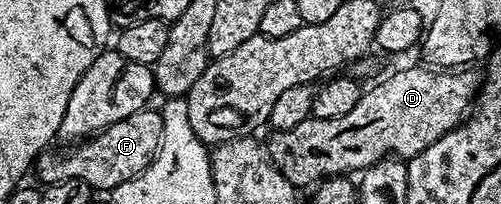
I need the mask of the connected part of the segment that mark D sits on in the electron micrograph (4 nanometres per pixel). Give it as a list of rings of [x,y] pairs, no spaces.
[[[416,65],[405,66],[370,90],[368,87],[359,104],[347,116],[339,116],[339,120],[311,116],[303,124],[295,124],[295,128],[273,130],[267,149],[275,168],[294,188],[312,187],[326,178],[356,175],[390,155],[408,160],[431,148],[435,140],[465,121],[481,89],[483,74],[477,68],[439,70]]]

